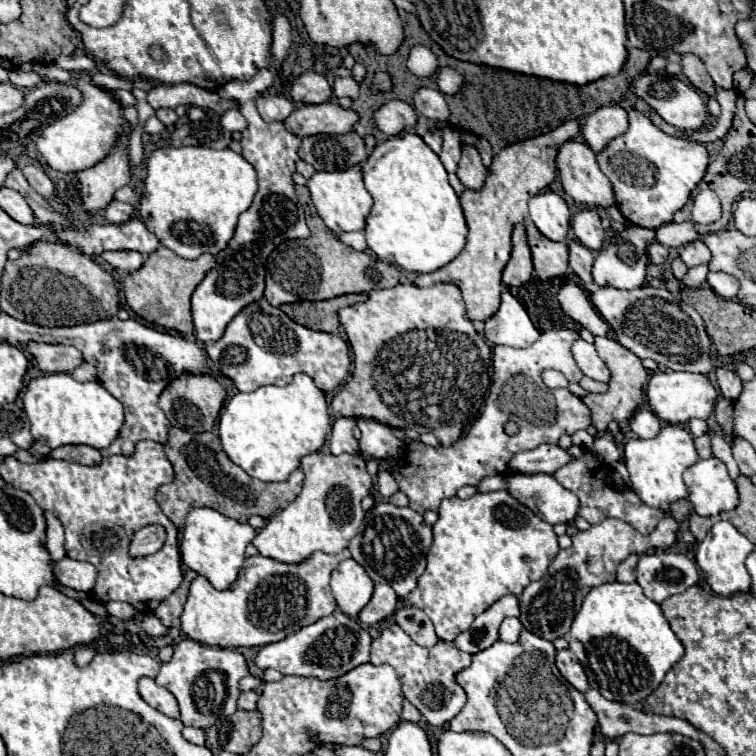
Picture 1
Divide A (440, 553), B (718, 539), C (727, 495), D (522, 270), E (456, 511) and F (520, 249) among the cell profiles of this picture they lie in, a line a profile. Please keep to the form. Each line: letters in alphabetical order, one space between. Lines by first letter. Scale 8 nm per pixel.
A E
B
C
D F

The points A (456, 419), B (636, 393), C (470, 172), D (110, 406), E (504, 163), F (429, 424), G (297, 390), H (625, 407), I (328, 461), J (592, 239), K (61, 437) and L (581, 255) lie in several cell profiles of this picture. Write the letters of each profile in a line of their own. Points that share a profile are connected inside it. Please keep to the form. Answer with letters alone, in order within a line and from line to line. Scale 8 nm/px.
A F
B H
C
D K
E
G
I
J
L

